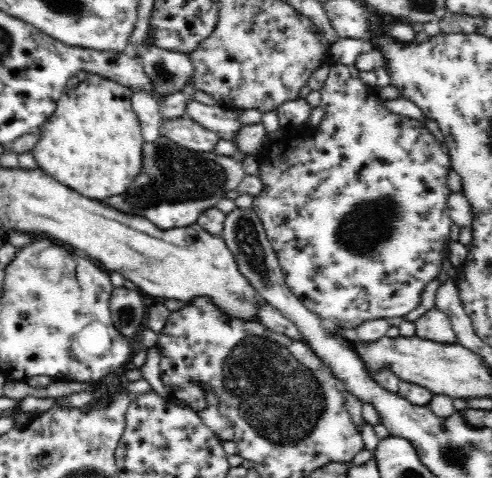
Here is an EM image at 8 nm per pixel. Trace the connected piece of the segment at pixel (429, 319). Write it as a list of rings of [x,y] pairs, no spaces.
[[[435,307],[422,315],[415,324],[415,335],[419,338],[443,344],[458,344],[449,316]]]

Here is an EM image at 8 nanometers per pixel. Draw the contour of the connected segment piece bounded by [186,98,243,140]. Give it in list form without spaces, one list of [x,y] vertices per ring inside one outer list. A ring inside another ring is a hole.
[[[194,98],[186,105],[186,114],[190,118],[219,134],[224,140],[233,140],[235,132],[243,125],[236,117],[236,109],[225,106],[204,105]]]

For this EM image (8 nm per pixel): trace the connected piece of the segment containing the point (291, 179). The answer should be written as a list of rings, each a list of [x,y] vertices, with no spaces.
[[[331,64],[328,77],[319,92],[319,106],[324,108],[325,115],[309,138],[298,140],[294,147],[289,145],[287,136],[280,142],[264,145],[255,155],[259,166],[257,177],[262,181],[263,189],[254,197],[251,208],[256,211],[276,252],[279,266],[285,275],[285,284],[297,299],[320,319],[330,320],[342,329],[356,329],[367,321],[404,317],[420,306],[422,293],[428,283],[438,277],[447,257],[446,244],[450,243],[450,228],[453,224],[446,204],[451,193],[447,172],[453,170],[447,147],[436,141],[436,137],[430,133],[423,120],[400,116],[388,110],[374,88],[360,78],[355,66]]]

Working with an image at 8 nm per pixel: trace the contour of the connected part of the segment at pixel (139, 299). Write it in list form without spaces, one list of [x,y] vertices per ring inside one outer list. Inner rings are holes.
[[[114,288],[109,300],[109,310],[116,329],[126,339],[133,339],[141,330],[141,323],[146,314],[143,304],[143,294],[138,290]]]

